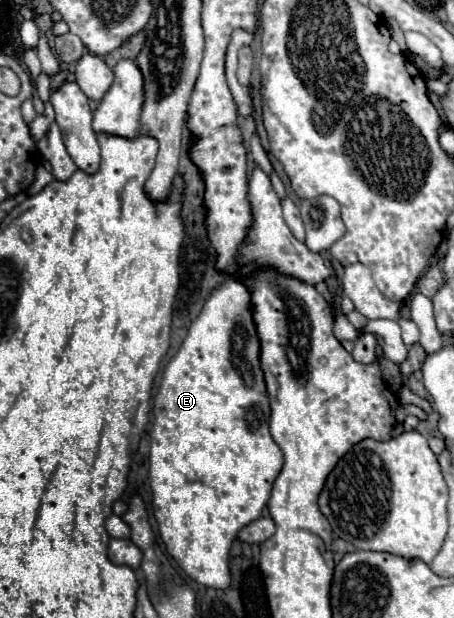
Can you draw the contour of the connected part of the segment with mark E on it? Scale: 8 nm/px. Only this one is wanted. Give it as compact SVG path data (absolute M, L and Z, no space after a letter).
M227 277L225 283L221 287L217 287L209 301L205 303L203 311L199 313L197 321L193 321L193 325L189 327L189 333L181 345L181 349L177 351L177 355L167 363L165 371L163 371L163 381L159 387L159 393L155 395L153 401L153 421L149 451L149 485L151 486L153 513L158 523L158 533L165 549L175 561L177 565L197 583L205 585L205 587L217 587L217 589L225 589L231 581L231 573L229 573L229 551L233 541L237 539L237 533L249 523L255 521L273 487L275 477L279 475L283 467L283 453L279 449L279 445L273 441L271 433L269 433L269 397L265 391L265 381L263 381L263 373L259 369L259 341L257 341L257 333L253 329L253 319L251 319L251 305L249 305L249 293L245 289L245 285L241 281L237 281L237 277Z

